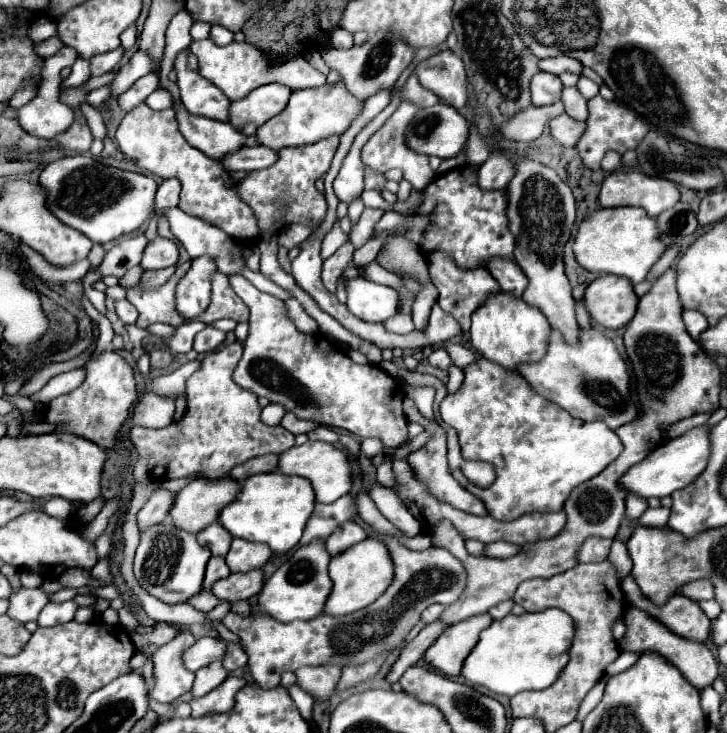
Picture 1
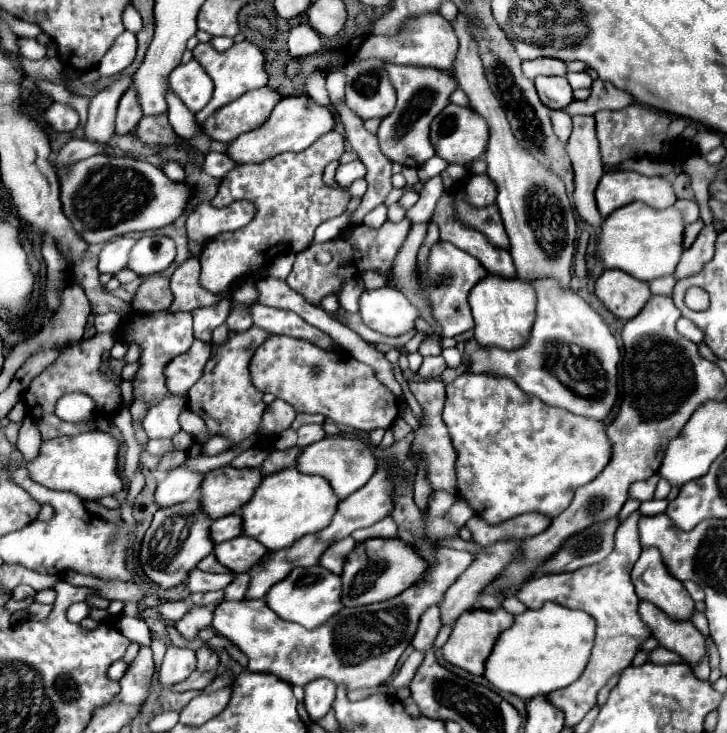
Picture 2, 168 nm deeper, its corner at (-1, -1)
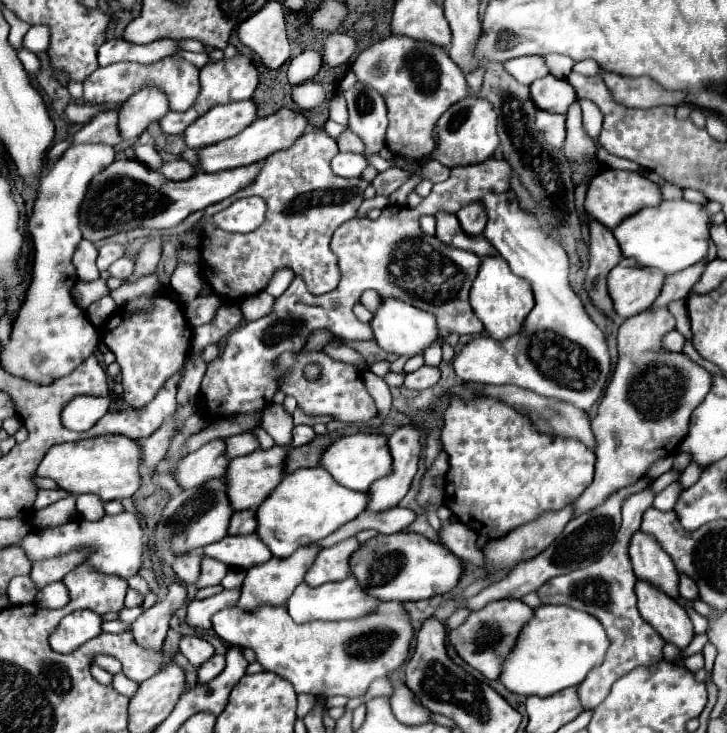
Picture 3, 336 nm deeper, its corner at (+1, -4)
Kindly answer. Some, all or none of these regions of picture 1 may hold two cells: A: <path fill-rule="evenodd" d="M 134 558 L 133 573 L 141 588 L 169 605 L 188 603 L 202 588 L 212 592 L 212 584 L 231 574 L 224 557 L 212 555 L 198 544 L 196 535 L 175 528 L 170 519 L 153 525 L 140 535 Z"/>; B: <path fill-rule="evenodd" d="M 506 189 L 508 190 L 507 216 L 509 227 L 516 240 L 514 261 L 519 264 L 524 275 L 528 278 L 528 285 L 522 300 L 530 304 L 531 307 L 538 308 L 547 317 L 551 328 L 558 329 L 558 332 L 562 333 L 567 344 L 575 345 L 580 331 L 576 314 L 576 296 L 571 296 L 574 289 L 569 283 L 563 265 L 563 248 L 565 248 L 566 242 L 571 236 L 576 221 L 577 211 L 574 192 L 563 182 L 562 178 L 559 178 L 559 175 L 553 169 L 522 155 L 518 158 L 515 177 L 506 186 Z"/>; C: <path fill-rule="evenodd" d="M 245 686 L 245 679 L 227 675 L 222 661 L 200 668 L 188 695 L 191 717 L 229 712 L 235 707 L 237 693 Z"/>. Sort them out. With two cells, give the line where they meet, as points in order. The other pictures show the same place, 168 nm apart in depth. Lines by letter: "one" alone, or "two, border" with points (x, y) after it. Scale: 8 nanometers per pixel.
A: two, border (211, 554), (204, 571), (203, 587)
B: one
C: two, border (228, 677), (200, 698), (189, 698)

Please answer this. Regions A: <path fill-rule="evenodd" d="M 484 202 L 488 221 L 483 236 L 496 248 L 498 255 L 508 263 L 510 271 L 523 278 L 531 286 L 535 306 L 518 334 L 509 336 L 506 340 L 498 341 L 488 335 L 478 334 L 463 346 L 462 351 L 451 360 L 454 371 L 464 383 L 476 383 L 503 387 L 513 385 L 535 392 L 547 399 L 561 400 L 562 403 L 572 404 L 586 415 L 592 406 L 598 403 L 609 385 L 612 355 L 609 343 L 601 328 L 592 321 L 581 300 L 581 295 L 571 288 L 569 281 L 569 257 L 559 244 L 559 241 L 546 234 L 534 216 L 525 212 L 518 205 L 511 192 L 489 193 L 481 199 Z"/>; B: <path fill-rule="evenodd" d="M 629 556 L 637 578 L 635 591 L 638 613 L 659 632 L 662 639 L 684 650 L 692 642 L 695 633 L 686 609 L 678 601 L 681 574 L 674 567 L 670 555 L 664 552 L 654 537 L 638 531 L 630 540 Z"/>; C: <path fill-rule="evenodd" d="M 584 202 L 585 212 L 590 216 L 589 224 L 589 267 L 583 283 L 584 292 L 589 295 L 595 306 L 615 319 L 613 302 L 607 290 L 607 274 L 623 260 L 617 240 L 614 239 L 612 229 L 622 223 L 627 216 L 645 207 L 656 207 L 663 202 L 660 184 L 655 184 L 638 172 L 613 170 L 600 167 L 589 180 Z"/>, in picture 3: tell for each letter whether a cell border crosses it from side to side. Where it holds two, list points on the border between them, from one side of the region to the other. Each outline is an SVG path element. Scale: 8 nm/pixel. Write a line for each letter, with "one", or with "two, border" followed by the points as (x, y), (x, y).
A: one
B: two, border (637, 580), (647, 581), (677, 600)
C: two, border (590, 216), (601, 222), (611, 229)

